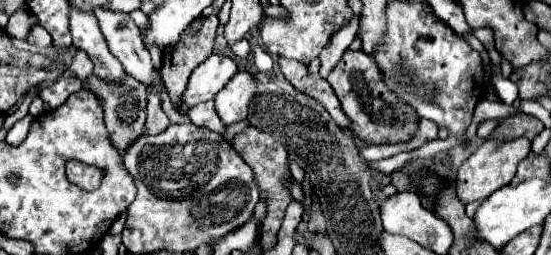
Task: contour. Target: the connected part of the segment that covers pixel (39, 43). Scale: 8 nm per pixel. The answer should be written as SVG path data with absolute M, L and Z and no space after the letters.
M33 26L25 40L27 40L27 42L31 42L31 44L35 44L38 48L52 44L50 34L41 26Z

